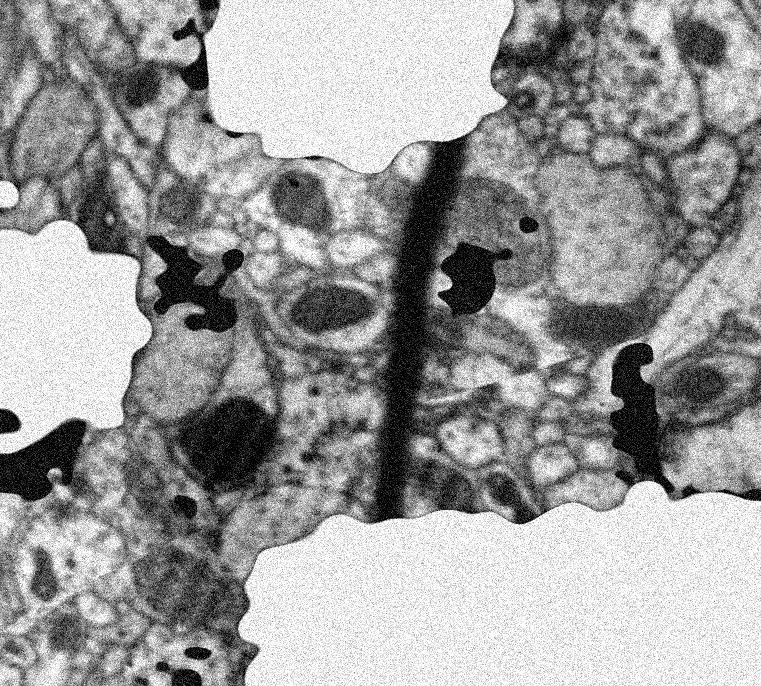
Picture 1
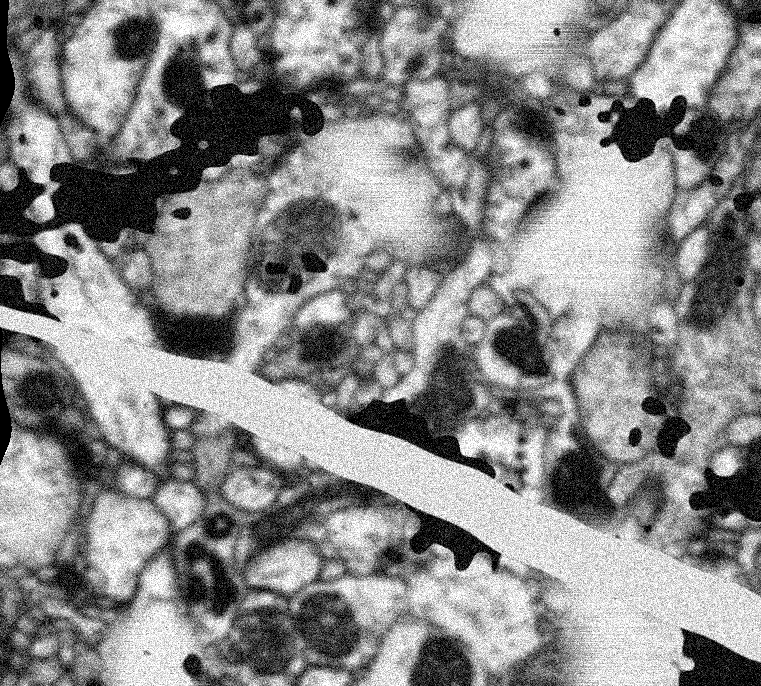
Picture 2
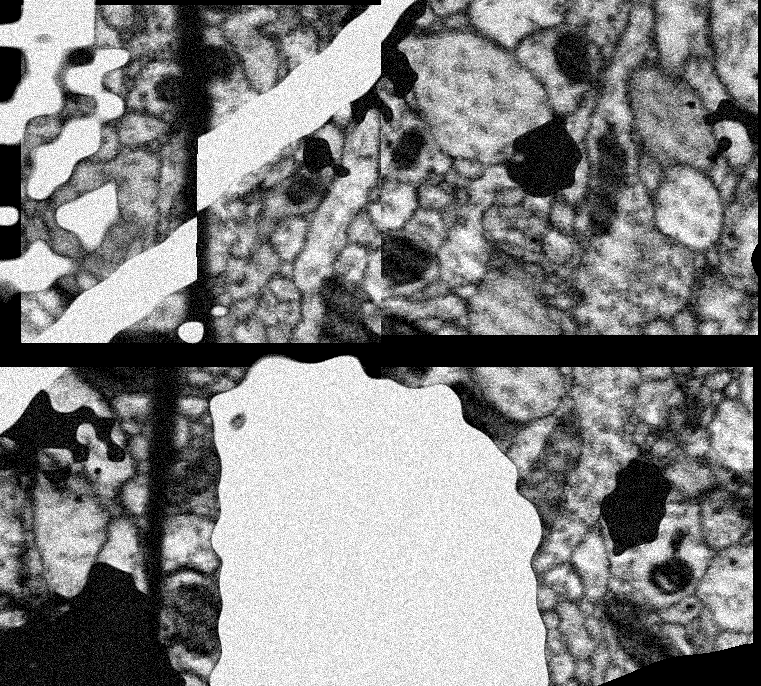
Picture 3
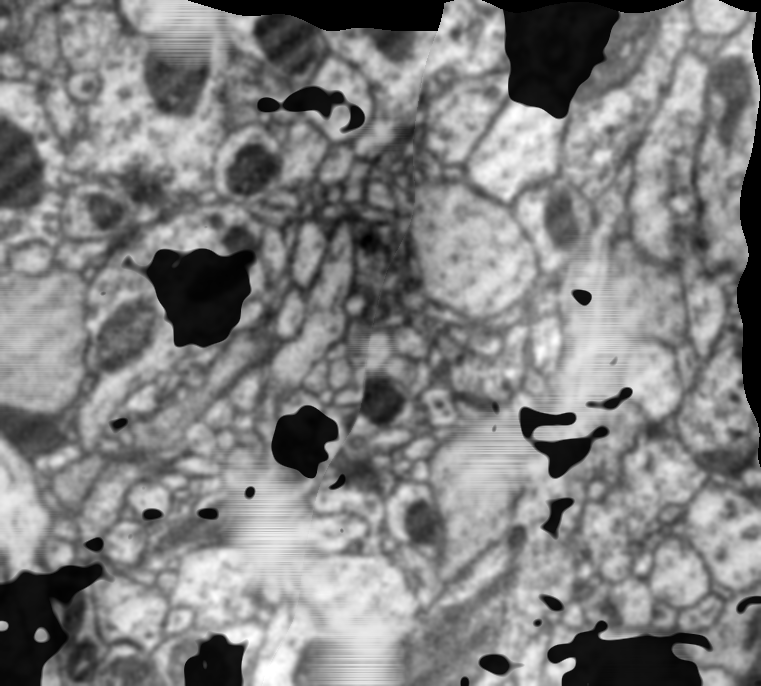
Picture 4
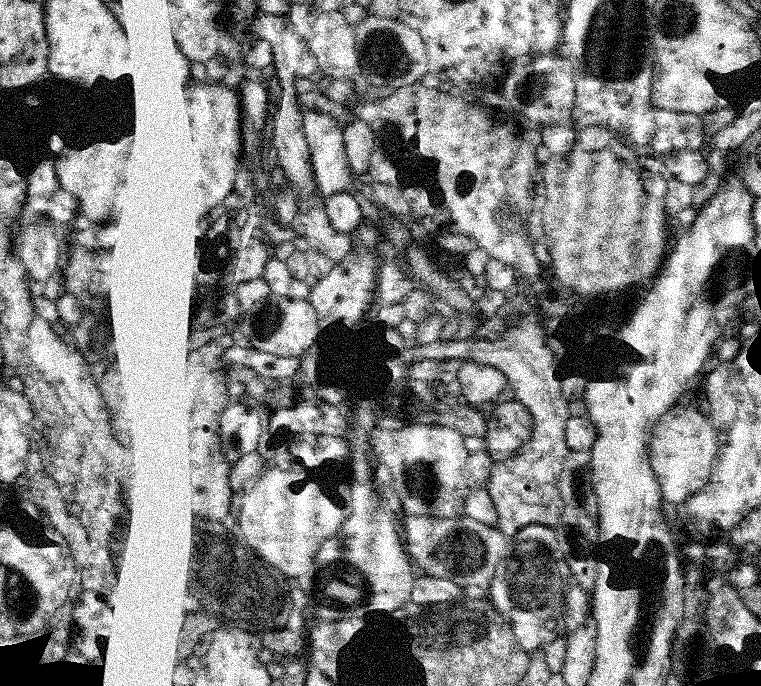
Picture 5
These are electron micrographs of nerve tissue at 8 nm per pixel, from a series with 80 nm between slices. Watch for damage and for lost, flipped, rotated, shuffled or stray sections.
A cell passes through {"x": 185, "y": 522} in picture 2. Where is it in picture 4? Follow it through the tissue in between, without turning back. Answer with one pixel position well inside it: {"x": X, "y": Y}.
{"x": 57, "y": 555}

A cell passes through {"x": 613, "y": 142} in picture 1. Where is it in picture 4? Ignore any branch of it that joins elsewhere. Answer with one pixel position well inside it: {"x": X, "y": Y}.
{"x": 34, "y": 259}

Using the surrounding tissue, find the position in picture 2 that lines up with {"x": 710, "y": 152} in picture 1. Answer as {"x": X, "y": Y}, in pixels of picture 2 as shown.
{"x": 116, "y": 147}

